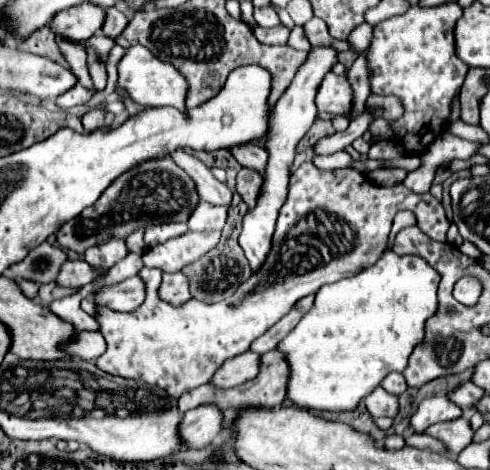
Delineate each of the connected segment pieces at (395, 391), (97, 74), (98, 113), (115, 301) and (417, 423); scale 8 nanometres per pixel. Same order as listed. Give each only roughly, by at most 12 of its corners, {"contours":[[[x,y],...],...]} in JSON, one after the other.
{"contours":[[[389,373],[381,387],[391,395],[401,395],[407,383],[401,373]],[[89,61],[93,85],[101,91],[107,85],[103,61]],[[95,107],[81,117],[85,131],[109,127],[115,115]],[[141,277],[99,289],[95,301],[135,311],[145,301]],[[447,397],[425,399],[411,429],[451,421],[462,410]]]}

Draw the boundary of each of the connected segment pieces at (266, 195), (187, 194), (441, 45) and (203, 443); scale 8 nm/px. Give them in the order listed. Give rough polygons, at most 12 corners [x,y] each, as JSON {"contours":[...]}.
{"contours":[[[317,45],[275,103],[269,163],[239,245],[267,261],[295,145],[317,117],[319,81],[337,49]],[[171,157],[117,177],[57,231],[83,253],[185,223],[199,193]],[[457,1],[375,25],[375,95],[401,97],[395,141],[421,153],[469,69]],[[199,405],[183,415],[179,433],[189,449],[211,445],[225,413]]]}

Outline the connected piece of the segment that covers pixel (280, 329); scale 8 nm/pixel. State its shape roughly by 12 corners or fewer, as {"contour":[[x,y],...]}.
{"contour":[[303,297],[295,309],[277,321],[251,351],[263,355],[301,321],[311,309],[313,297]]}

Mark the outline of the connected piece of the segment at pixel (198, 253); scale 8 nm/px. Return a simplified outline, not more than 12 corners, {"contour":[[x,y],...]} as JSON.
{"contour":[[189,231],[149,249],[149,267],[181,271],[219,243],[219,231]]}

